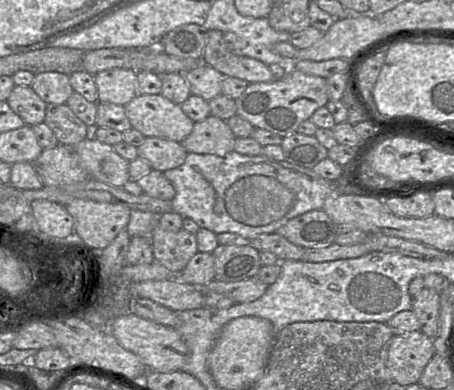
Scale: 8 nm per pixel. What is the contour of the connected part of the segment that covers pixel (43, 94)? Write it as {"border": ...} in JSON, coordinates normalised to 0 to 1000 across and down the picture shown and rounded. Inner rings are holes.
{"border":[[[130,185],[77,190],[66,223],[101,267],[145,267],[161,238],[152,192]]]}

